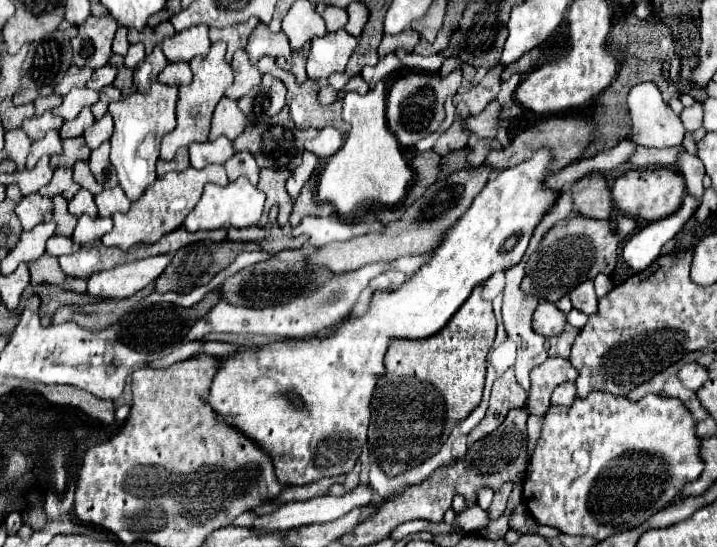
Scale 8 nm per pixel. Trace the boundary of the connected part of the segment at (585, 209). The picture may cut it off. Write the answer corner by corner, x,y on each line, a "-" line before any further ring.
600,171
588,173
572,185
574,207
580,215
594,219
608,219
614,207
606,177

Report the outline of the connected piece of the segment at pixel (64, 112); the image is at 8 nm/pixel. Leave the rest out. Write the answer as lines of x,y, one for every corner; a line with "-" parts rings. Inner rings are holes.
82,87
82,89
72,89
72,91
64,97
62,105
60,105
60,107
54,107
52,113
58,115
58,117
62,117
62,119
74,119
84,107
90,107
90,105
94,105
96,101
98,101
98,93
96,93
96,91
86,89
86,87

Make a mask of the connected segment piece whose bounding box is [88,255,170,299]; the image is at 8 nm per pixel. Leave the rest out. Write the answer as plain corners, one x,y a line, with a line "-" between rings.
158,255
94,273
88,279
88,295
98,299
128,299
150,285
168,263
168,255

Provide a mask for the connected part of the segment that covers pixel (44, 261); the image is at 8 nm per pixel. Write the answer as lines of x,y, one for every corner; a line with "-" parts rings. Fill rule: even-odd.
44,253
40,259
36,259
34,263
28,263
30,267
30,283
32,285
56,285
56,287
64,287
76,293
86,293
86,279
78,279
78,277
70,277
66,273
62,273
58,259
50,257
48,253

